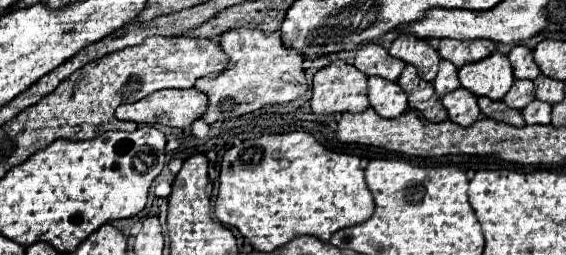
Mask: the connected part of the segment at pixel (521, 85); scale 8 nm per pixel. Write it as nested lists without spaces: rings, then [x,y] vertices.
[[[516,80],[508,90],[508,94],[504,96],[504,102],[516,110],[522,110],[532,100],[534,100],[534,84],[530,80]]]

